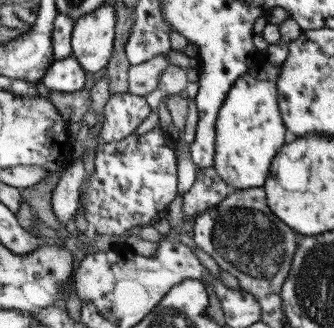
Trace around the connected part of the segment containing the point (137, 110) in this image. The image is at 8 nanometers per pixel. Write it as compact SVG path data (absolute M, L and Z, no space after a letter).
M117 93L109 98L101 131L97 136L99 144L111 144L133 136L140 124L149 118L152 109L143 96Z

